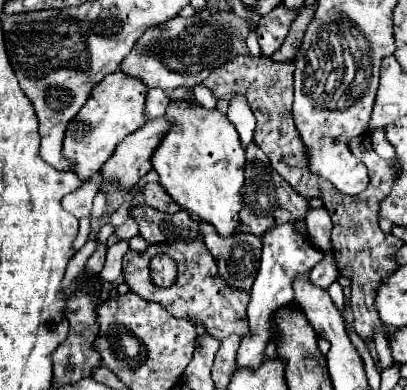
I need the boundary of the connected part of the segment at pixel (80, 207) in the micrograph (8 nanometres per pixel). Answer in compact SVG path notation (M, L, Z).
M95 173L91 178L84 181L84 185L72 193L68 193L62 199L62 207L72 213L76 219L90 217L93 205L93 199L98 192L100 186L104 183L100 173Z

